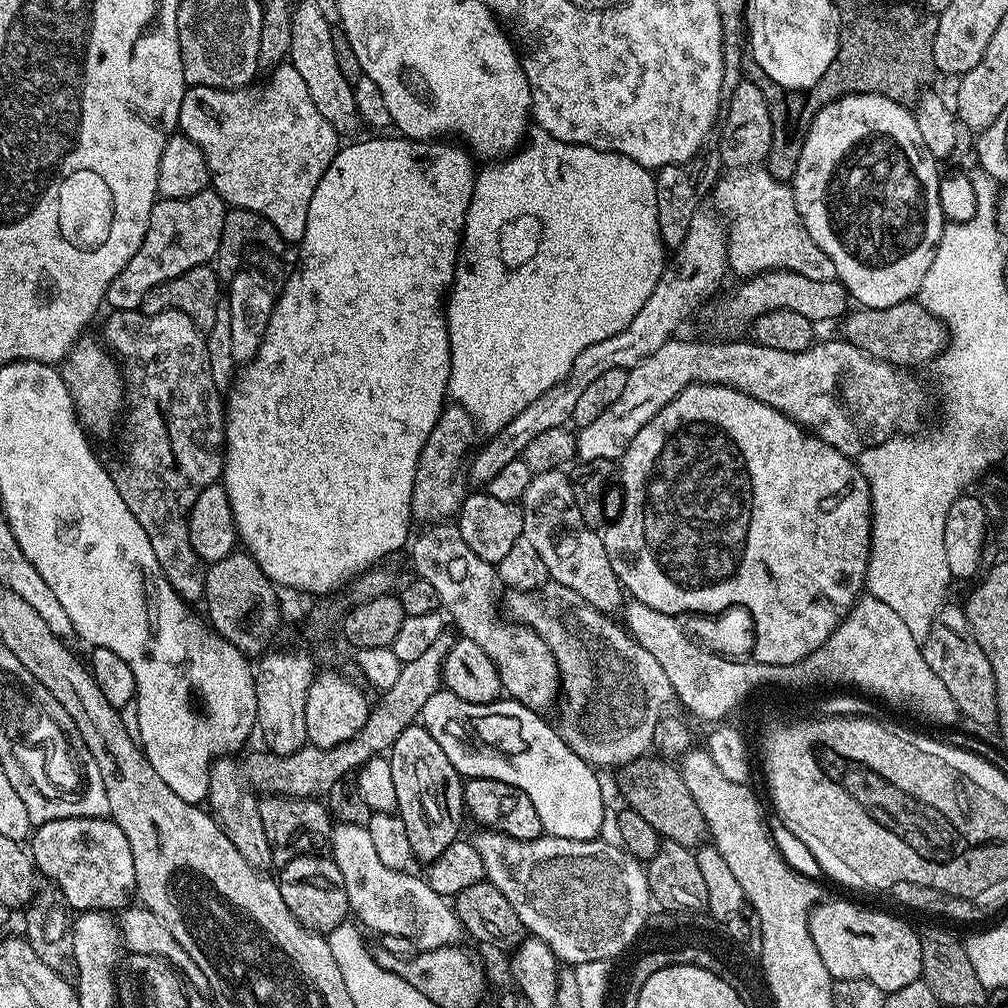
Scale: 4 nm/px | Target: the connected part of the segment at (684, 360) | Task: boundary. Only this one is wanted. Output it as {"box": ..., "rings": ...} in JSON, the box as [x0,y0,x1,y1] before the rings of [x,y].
{"box":[576,338,920,461],"rings":[[[737,338],[731,342],[708,342],[699,344],[696,340],[667,340],[662,350],[654,350],[646,362],[638,362],[638,366],[627,369],[626,387],[618,402],[604,411],[594,422],[583,425],[576,432],[576,455],[581,461],[610,460],[619,461],[624,451],[630,446],[634,434],[661,412],[684,388],[691,384],[721,384],[737,388],[740,392],[758,398],[758,402],[766,402],[766,406],[774,406],[782,414],[786,414],[805,432],[819,438],[830,446],[834,446],[844,456],[859,458],[865,448],[873,448],[886,442],[891,436],[903,433],[911,424],[920,420],[920,384],[911,380],[894,364],[875,360],[868,353],[858,350],[849,340],[824,340],[813,343],[805,352],[787,352],[770,346],[762,346],[747,339]]]}

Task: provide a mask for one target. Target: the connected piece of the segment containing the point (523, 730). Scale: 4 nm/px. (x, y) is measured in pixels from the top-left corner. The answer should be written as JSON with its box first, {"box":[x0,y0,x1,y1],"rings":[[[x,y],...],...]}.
{"box":[419,687,606,840],"rings":[[[441,687],[440,691],[430,694],[426,706],[422,706],[419,723],[423,724],[424,729],[430,734],[430,738],[434,738],[434,742],[438,742],[438,746],[442,746],[446,758],[450,758],[454,770],[458,770],[461,777],[494,778],[498,782],[506,782],[510,786],[522,790],[522,794],[526,794],[526,798],[530,798],[530,802],[534,802],[534,810],[538,810],[538,818],[542,822],[544,832],[547,833],[547,835],[557,836],[558,838],[570,838],[571,840],[595,840],[599,837],[602,824],[606,819],[606,812],[604,812],[604,792],[600,789],[599,778],[596,777],[599,776],[597,769],[593,768],[592,765],[588,764],[582,758],[578,758],[578,754],[574,754],[574,750],[570,750],[570,746],[566,746],[566,742],[560,737],[559,731],[557,731],[553,725],[551,728],[551,726],[543,720],[544,718],[541,713],[511,698],[497,698],[488,704],[475,704],[474,702],[466,702],[462,698],[458,698],[458,694],[454,694],[448,688]]]}

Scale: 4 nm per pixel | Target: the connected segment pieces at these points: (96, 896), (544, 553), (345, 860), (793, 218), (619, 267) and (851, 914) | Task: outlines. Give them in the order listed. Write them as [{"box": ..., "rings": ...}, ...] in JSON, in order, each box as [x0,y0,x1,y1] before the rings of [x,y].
[{"box":[30,818,136,910],"rings":[[[58,818],[54,822],[39,825],[30,836],[32,863],[41,873],[49,876],[51,883],[66,898],[72,910],[120,910],[136,896],[136,875],[134,874],[134,854],[126,834],[110,818]]]},{"box":[522,470,625,613],"rings":[[[557,470],[533,475],[522,501],[524,536],[530,538],[542,562],[546,562],[551,583],[574,590],[574,594],[586,598],[586,602],[593,604],[600,612],[615,613],[615,608],[621,607],[620,599],[625,599],[625,590],[620,585],[618,574],[614,574],[614,566],[610,566],[603,535],[597,529],[586,526],[574,502],[569,473],[566,473]]]},{"box":[330,823,466,952],"rings":[[[337,823],[330,839],[330,858],[338,870],[342,870],[351,915],[369,933],[376,932],[380,936],[398,934],[401,938],[410,938],[413,946],[422,952],[450,948],[459,945],[463,941],[460,939],[465,939],[466,933],[456,917],[455,907],[445,897],[439,896],[423,875],[411,876],[411,871],[399,872],[383,864],[382,858],[378,858],[378,850],[374,850],[367,827]]]},{"box":[710,166,836,282],"rings":[[[764,166],[746,168],[743,170],[732,170],[727,174],[721,175],[720,179],[716,181],[715,188],[713,188],[710,193],[710,200],[713,200],[713,202],[716,203],[716,205],[714,205],[715,211],[726,221],[726,235],[728,238],[728,267],[733,273],[735,271],[737,272],[737,277],[747,278],[750,276],[757,276],[759,272],[775,272],[776,269],[781,268],[786,272],[802,274],[806,278],[814,278],[818,282],[826,282],[827,280],[836,279],[834,262],[830,262],[830,258],[826,254],[822,254],[822,250],[818,246],[818,242],[814,242],[814,238],[810,238],[810,234],[806,230],[806,226],[802,222],[802,218],[796,209],[794,194],[792,193],[791,187],[789,187],[787,183],[779,181],[778,178],[772,177]]]},{"box":[446,131,666,434],"rings":[[[533,131],[523,147],[511,156],[489,163],[476,173],[470,206],[466,210],[464,234],[460,238],[460,251],[456,253],[456,273],[446,296],[450,338],[448,394],[451,403],[459,404],[470,413],[481,433],[493,434],[502,430],[536,398],[542,398],[542,394],[546,394],[552,386],[565,380],[574,366],[574,360],[582,354],[582,350],[586,350],[586,346],[612,338],[634,322],[634,314],[638,314],[638,310],[646,306],[646,298],[654,294],[654,286],[658,286],[665,263],[666,249],[658,226],[655,175],[617,152],[603,152],[585,144],[567,144],[555,140],[548,132]]]},{"box":[810,900,922,992],"rings":[[[828,900],[812,910],[810,936],[833,981],[868,979],[881,992],[897,992],[922,976],[921,933],[888,912],[875,912],[848,900]]]}]

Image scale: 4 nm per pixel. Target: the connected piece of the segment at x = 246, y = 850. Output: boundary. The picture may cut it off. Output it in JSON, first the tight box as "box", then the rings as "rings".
{"box":[207,755,273,870],"rings":[[[231,755],[221,756],[212,762],[212,769],[208,771],[207,807],[213,818],[218,822],[222,834],[234,842],[238,854],[250,862],[250,866],[264,870],[267,864],[273,863],[270,838],[266,838],[266,829],[262,826],[262,814],[258,814],[260,800],[247,780],[244,779],[244,769],[239,759]]]}

